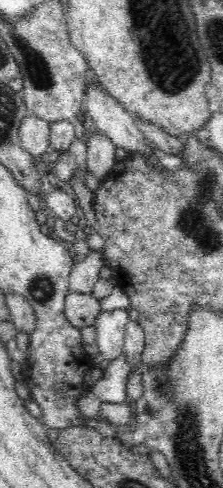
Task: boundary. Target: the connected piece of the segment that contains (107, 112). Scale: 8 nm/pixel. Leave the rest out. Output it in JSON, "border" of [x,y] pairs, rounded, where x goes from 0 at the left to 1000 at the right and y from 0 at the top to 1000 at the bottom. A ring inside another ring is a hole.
{"border":[[[404,166],[395,180],[386,182],[386,199],[377,199],[377,215],[390,219],[390,227],[430,252],[435,268],[453,273],[475,285],[489,285],[511,301],[529,305],[565,305],[565,309],[592,309],[587,314],[623,314],[668,338],[717,352],[717,357],[753,357],[758,348],[726,338],[726,330],[709,326],[709,318],[691,314],[682,305],[682,291],[655,281],[655,275],[619,262],[596,234],[570,230],[547,215],[538,215],[507,199],[493,199],[480,189],[457,182],[430,168],[417,172]]]}

